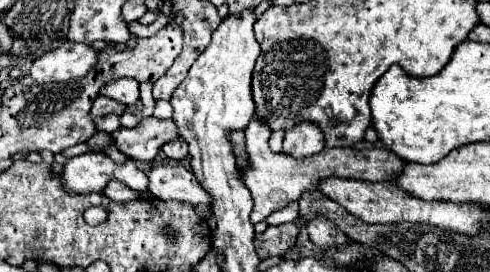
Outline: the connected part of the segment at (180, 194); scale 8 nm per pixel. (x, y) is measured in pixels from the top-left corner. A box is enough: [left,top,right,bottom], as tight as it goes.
[150,164,212,208]

